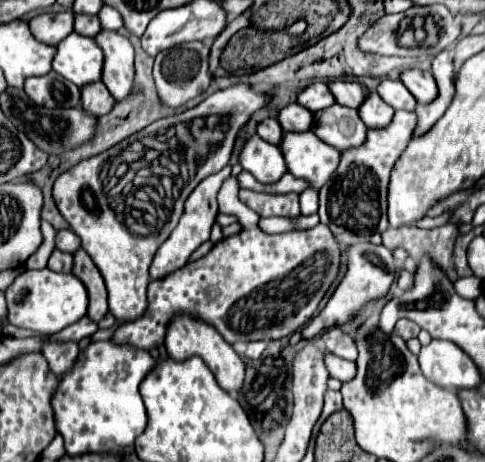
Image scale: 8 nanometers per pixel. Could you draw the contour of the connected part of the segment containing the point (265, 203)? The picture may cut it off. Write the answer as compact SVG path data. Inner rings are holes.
M240 190L240 200L252 208L258 216L300 216L298 194L266 194L266 192L250 192Z

